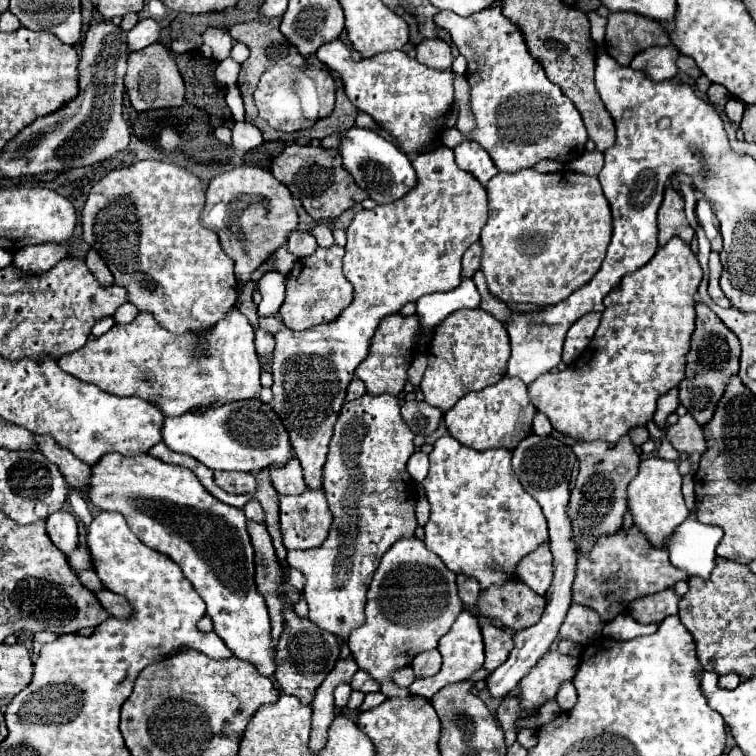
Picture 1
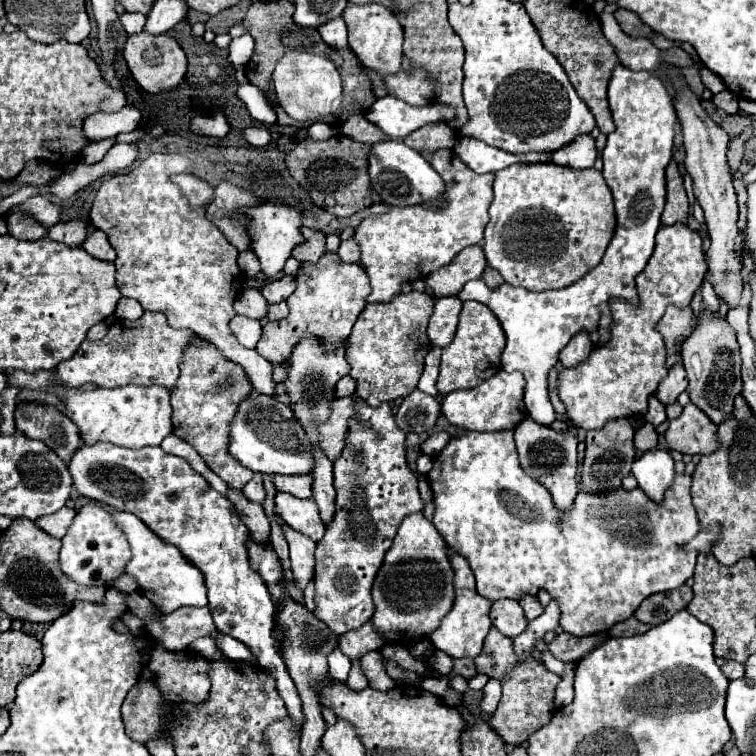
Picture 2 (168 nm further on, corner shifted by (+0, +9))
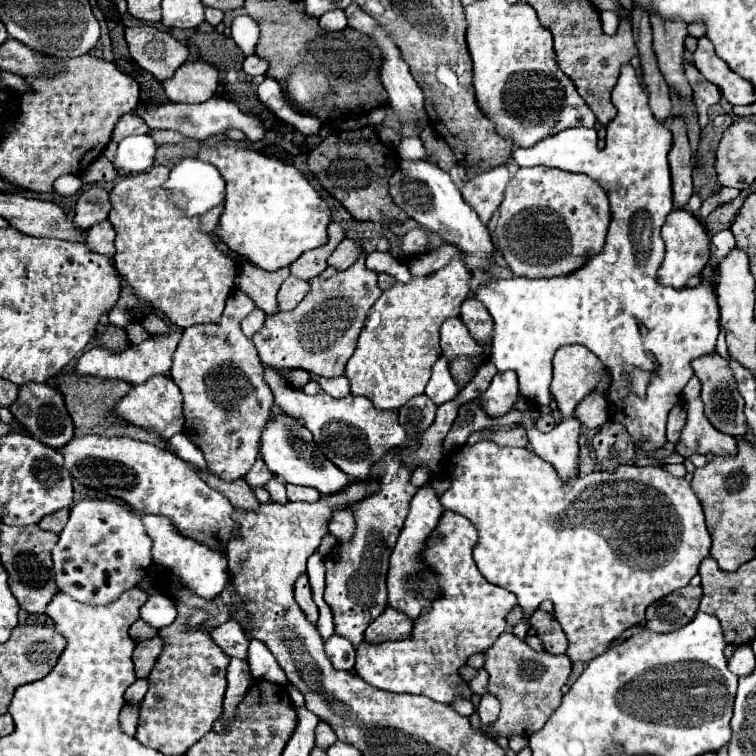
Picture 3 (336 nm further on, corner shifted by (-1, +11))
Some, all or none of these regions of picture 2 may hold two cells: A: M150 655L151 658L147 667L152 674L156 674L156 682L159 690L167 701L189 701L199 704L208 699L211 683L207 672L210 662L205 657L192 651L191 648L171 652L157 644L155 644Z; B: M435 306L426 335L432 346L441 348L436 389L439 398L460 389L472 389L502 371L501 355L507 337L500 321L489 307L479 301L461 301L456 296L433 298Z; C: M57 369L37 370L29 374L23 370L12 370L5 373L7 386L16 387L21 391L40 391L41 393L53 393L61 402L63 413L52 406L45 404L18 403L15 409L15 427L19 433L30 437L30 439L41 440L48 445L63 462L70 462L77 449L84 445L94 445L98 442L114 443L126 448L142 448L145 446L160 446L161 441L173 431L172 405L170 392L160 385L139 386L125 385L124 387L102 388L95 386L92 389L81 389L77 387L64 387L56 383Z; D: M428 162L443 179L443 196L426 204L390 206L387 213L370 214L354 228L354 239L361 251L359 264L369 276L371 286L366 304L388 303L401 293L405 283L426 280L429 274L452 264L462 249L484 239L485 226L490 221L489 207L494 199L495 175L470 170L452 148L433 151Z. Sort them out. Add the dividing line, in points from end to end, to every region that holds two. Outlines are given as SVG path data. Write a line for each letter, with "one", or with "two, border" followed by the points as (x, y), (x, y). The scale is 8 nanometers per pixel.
A: one
B: two, border (463, 302), (458, 313), (457, 326), (452, 339), (441, 348)
C: two, border (61, 414), (64, 414), (78, 429), (79, 436), (83, 442)
D: one

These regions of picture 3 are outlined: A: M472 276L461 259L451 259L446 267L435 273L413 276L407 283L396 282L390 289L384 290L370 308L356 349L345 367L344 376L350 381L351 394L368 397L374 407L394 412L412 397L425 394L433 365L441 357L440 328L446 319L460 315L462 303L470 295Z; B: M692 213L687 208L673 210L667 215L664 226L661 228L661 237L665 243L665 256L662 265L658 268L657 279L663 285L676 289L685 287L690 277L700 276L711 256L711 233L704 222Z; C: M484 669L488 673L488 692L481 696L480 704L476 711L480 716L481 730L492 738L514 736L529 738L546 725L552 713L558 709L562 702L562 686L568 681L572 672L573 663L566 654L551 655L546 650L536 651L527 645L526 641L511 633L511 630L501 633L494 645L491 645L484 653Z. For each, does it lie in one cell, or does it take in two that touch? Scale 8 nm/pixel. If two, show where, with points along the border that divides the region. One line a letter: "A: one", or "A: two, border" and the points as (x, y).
A: one
B: one
C: two, border (487, 693), (489, 692), (497, 700), (500, 709), (490, 729), (484, 731)

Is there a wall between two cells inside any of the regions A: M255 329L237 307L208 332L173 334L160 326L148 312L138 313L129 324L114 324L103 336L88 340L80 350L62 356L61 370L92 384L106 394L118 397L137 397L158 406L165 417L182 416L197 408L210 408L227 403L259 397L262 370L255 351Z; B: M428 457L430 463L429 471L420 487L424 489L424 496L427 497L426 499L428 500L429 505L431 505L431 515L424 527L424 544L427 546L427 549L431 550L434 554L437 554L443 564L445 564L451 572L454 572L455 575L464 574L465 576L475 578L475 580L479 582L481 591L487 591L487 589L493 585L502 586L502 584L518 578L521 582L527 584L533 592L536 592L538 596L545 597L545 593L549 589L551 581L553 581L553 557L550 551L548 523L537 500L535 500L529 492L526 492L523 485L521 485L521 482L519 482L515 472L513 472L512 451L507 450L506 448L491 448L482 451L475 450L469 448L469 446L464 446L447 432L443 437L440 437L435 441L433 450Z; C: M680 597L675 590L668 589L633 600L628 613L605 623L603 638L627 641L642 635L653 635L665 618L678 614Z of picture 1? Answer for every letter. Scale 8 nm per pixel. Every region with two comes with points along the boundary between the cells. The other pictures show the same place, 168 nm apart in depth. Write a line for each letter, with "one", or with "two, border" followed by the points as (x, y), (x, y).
A: one
B: two, border (548, 542), (534, 549), (517, 565), (515, 575), (517, 577)
C: two, border (628, 612), (640, 623), (655, 623), (657, 625)

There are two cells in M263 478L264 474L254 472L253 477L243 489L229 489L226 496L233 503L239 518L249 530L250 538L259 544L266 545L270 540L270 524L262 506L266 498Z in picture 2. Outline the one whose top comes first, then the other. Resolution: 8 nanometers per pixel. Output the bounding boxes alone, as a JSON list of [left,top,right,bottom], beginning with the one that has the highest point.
[[240,472,266,504],[226,489,270,544]]

